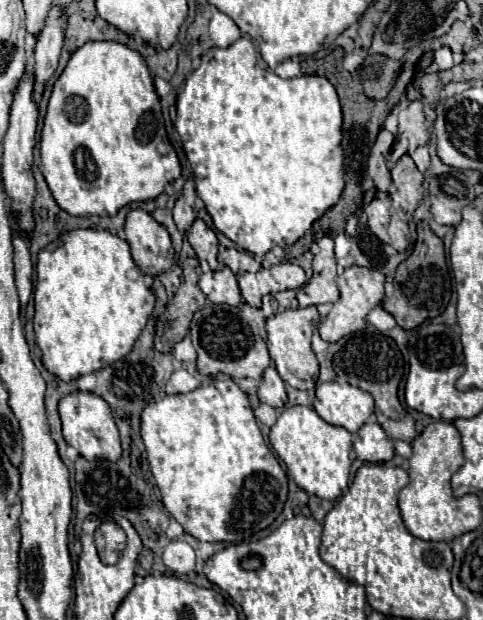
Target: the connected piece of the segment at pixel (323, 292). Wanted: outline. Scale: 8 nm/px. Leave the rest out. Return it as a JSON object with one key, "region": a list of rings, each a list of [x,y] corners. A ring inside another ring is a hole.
{"region":[[[324,236],[318,240],[320,254],[314,256],[314,276],[298,290],[300,308],[316,306],[322,302],[336,302],[338,288],[336,288],[336,258],[334,258],[334,240]]]}

